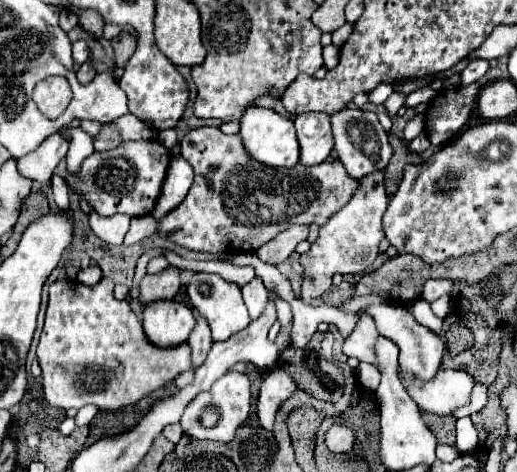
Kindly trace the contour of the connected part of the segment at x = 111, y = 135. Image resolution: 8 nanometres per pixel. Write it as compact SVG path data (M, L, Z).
M103 124L101 132L93 140L93 148L95 148L95 152L105 152L105 150L117 148L121 142L123 140L121 140L119 130L113 124Z

